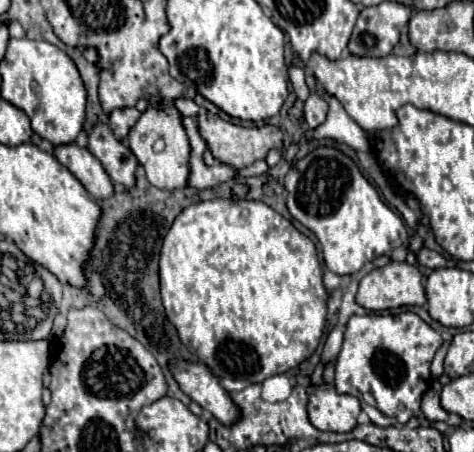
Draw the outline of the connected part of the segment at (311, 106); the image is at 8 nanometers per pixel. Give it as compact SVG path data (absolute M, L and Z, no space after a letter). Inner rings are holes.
M312 93L304 101L304 117L306 117L306 123L310 127L318 127L326 119L326 115L328 115L328 103L320 95Z

